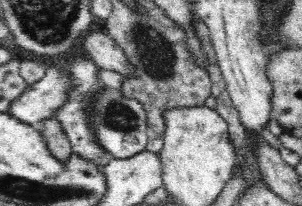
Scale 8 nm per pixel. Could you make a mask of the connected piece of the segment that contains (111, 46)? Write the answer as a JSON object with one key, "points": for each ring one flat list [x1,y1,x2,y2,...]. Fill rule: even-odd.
{"points":[[95,30,81,38,84,51,99,68,119,72,124,77,134,73,127,56,108,34]]}

